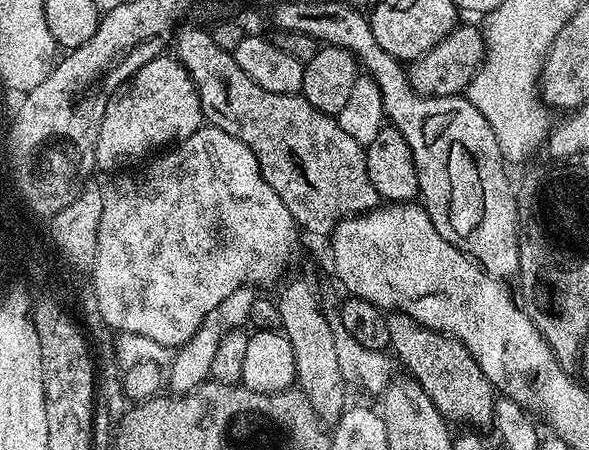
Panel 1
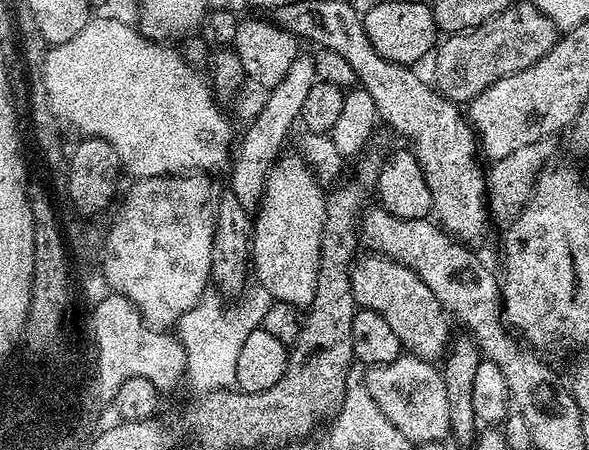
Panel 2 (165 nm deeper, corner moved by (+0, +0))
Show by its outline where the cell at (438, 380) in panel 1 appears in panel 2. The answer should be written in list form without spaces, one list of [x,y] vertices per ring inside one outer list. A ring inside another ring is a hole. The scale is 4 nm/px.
[[[364,255],[352,265],[352,293],[357,305],[374,310],[374,314],[382,314],[382,318],[386,318],[387,324],[394,329],[394,334],[398,334],[398,342],[405,353],[426,361],[439,361],[450,347],[450,320],[438,298],[434,298],[434,290],[430,290],[430,286],[426,286],[414,270],[388,256]]]

